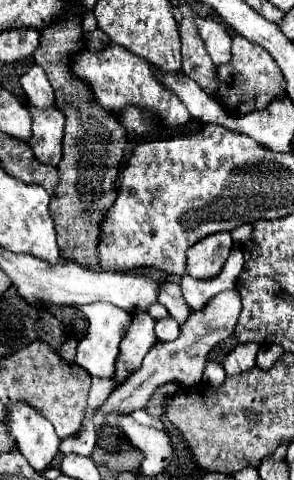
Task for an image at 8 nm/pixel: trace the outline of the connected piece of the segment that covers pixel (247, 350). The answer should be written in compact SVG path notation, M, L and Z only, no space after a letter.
M246 342L246 344L238 344L232 352L228 352L228 356L224 358L222 366L226 370L228 376L234 374L242 374L244 370L254 368L254 358L258 354L258 344L254 342Z

